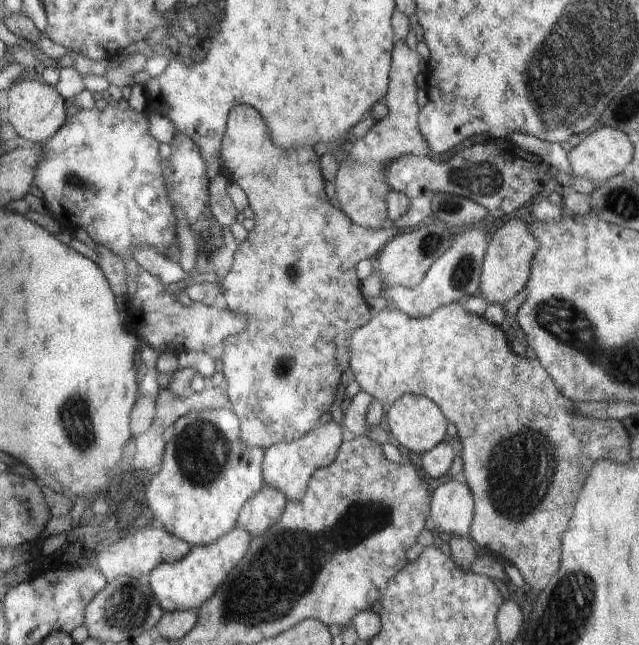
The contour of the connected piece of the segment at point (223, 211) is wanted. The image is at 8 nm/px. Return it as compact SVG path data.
M222 174L214 175L209 180L208 185L208 204L214 218L218 220L220 226L234 227L236 222L237 210L234 208L227 191L228 179Z

